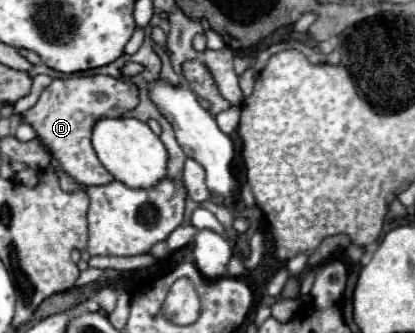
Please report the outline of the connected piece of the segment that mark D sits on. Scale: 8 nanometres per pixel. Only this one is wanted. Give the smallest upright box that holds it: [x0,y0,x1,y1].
[23,75,139,185]

